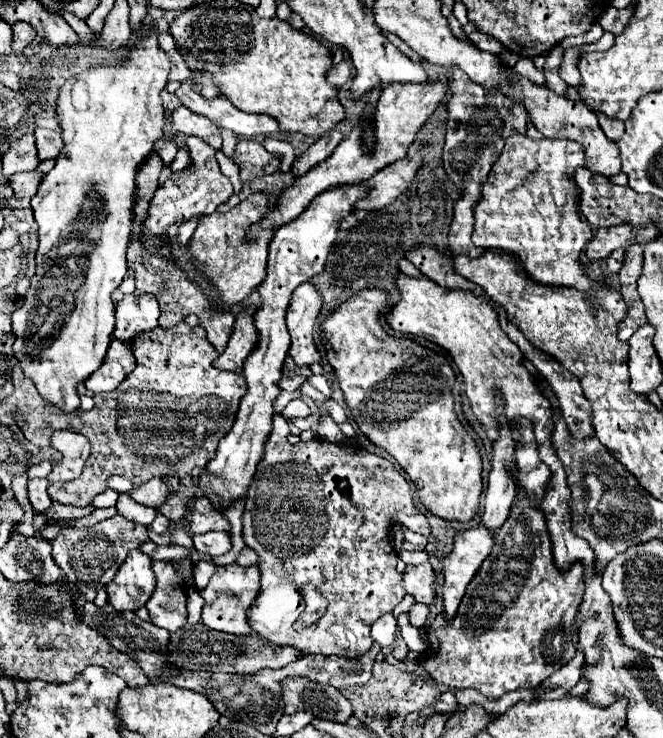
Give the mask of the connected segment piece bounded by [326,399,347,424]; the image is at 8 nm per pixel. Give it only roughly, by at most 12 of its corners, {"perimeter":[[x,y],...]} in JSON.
{"perimeter":[[333,399],[326,406],[336,423],[347,421],[345,410]]}

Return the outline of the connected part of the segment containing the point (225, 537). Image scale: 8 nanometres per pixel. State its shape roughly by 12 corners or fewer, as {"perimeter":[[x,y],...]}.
{"perimeter":[[230,533],[194,535],[194,547],[212,557],[230,551]]}

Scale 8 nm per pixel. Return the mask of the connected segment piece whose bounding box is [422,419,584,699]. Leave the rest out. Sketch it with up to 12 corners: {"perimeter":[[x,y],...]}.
{"perimeter":[[518,419],[510,517],[458,613],[426,627],[438,683],[488,699],[574,657],[582,563],[556,567],[552,471]]}

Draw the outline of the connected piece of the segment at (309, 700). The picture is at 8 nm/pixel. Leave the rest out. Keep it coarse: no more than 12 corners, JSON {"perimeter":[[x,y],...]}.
{"perimeter":[[286,677],[286,715],[344,721],[352,705],[332,685]]}

